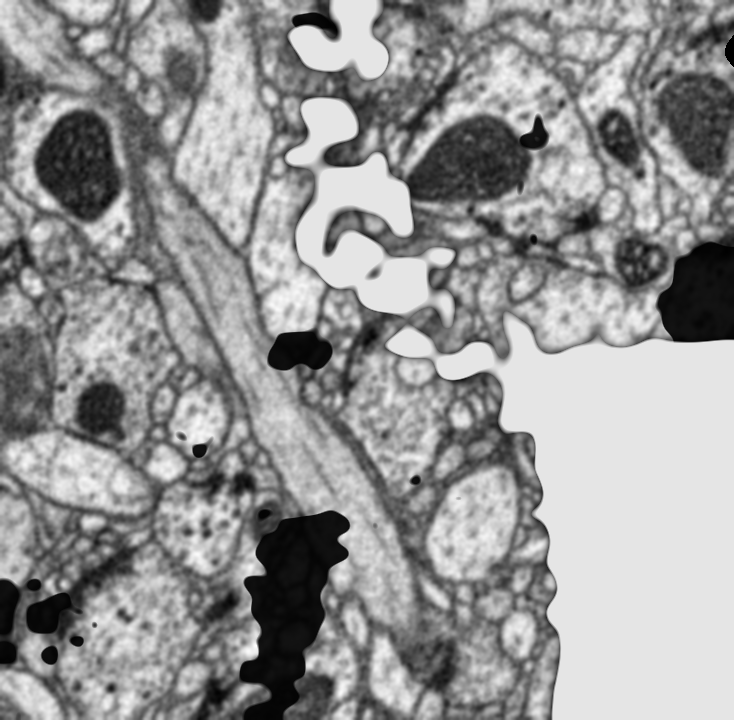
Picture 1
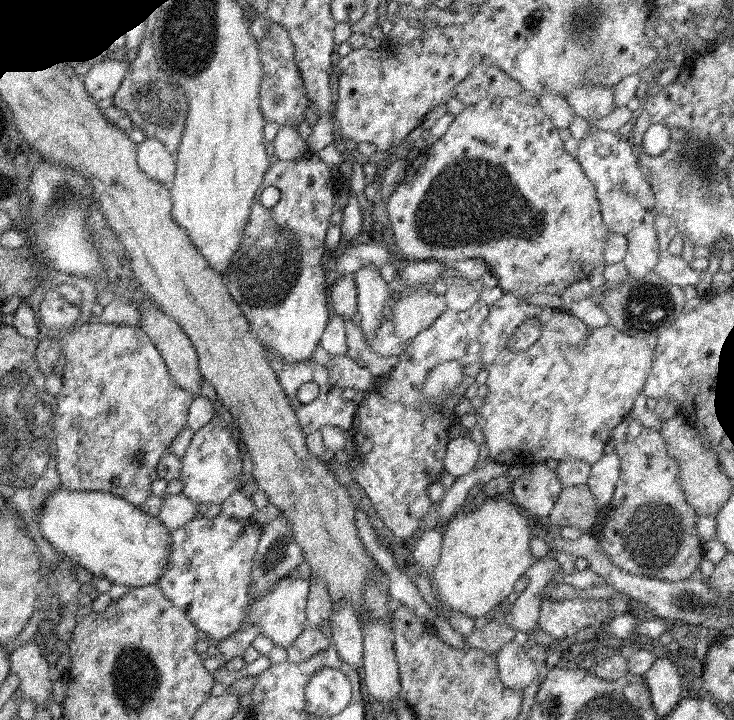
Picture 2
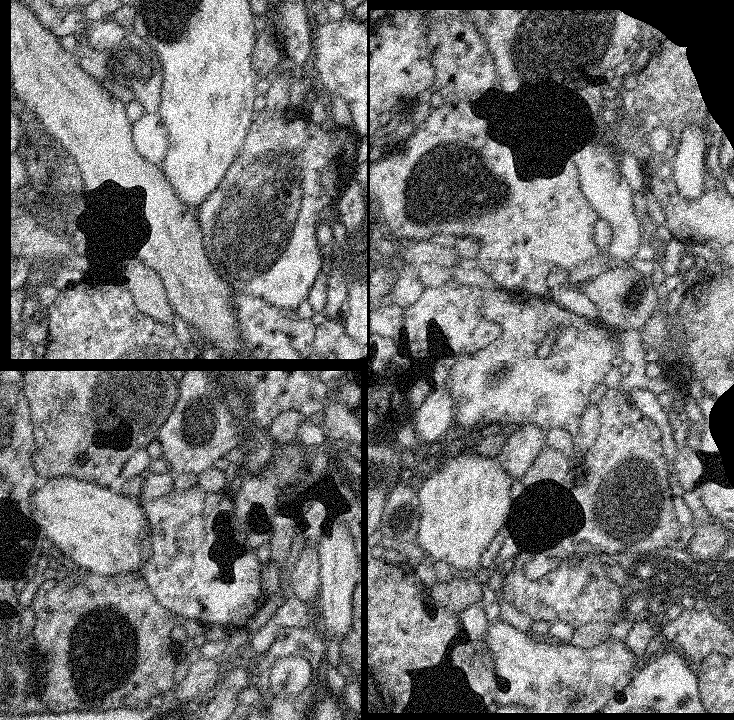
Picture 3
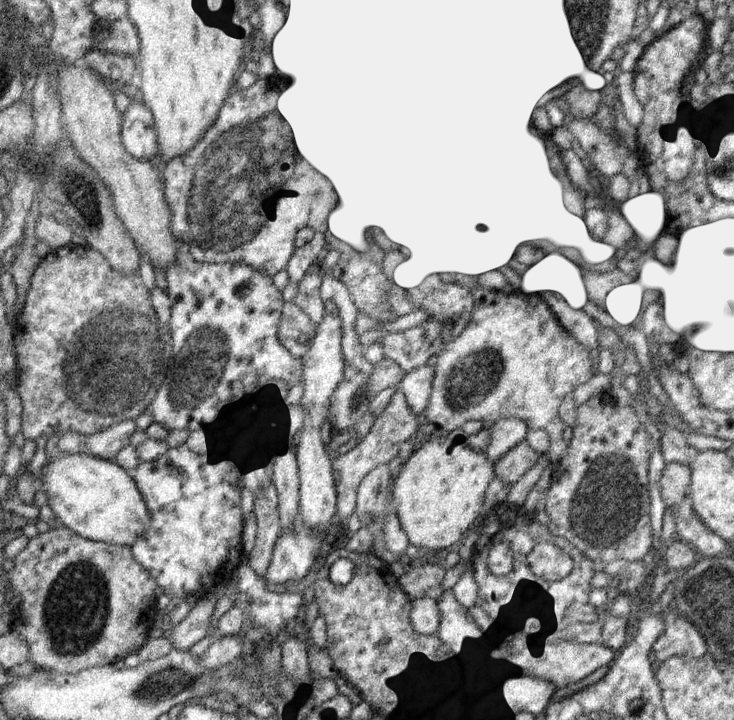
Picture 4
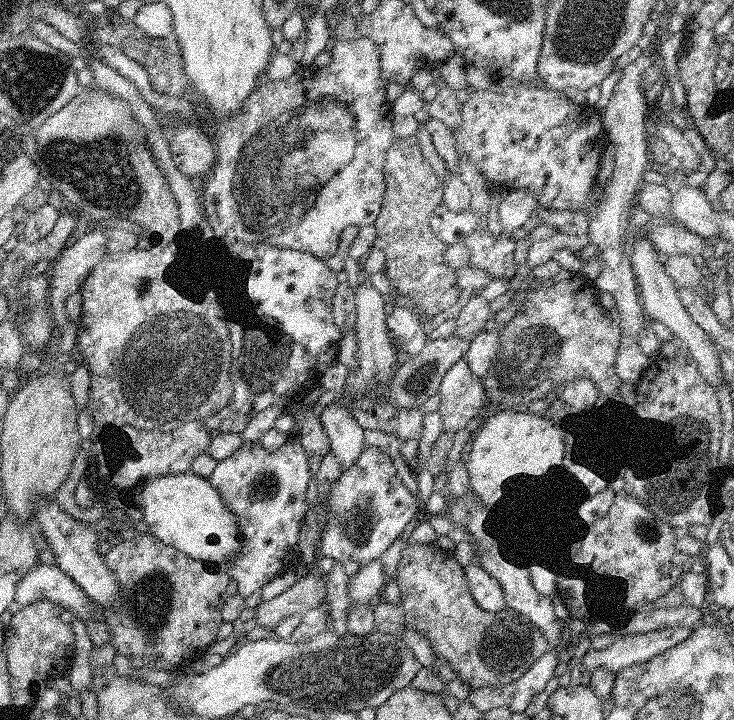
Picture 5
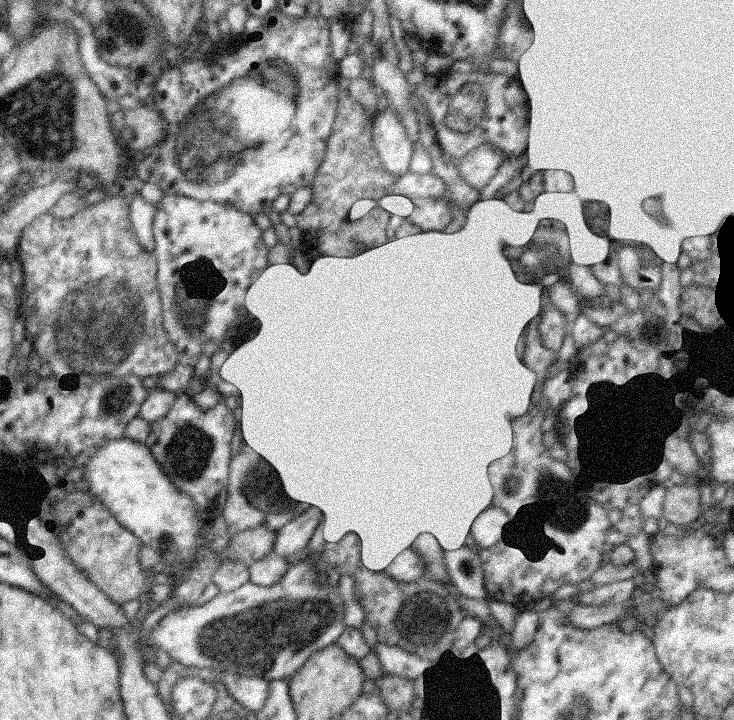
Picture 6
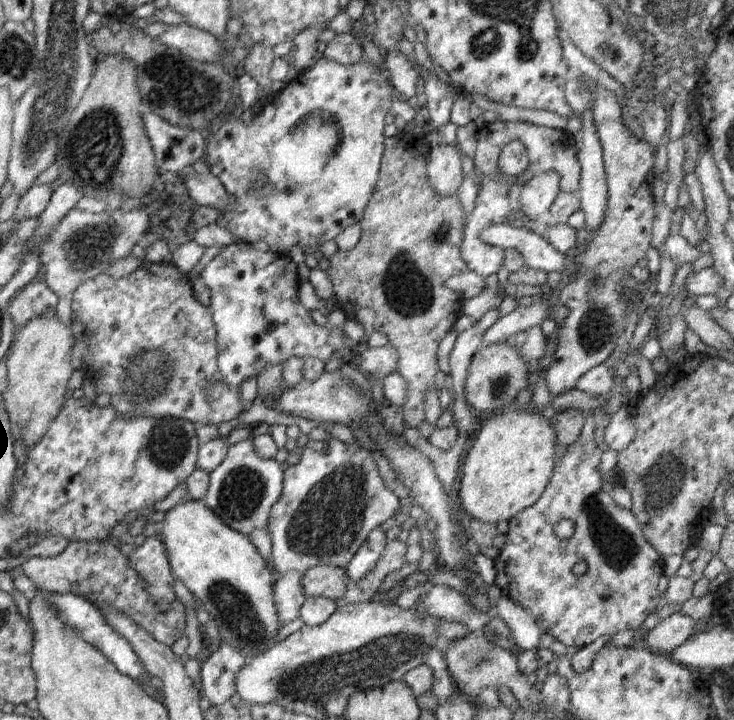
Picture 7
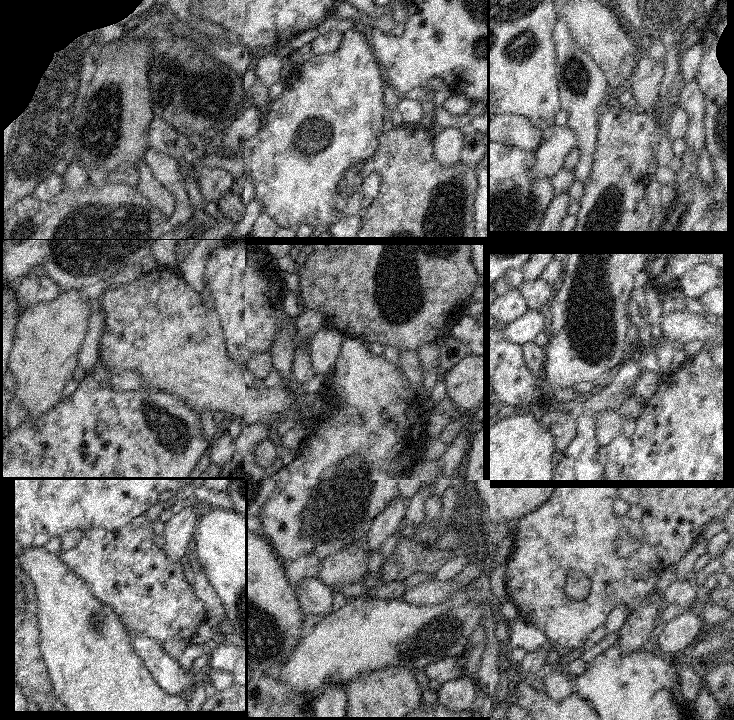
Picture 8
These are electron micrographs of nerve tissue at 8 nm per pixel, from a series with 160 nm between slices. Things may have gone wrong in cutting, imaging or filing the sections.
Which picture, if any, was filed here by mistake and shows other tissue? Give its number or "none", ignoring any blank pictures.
none

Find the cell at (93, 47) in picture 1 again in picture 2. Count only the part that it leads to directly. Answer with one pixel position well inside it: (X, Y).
(105, 77)

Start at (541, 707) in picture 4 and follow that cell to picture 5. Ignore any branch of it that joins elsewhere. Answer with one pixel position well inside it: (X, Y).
(637, 650)

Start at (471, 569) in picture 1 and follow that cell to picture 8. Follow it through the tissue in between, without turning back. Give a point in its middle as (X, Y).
(506, 472)

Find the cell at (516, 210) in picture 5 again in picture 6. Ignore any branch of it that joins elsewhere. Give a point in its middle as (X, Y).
(478, 169)

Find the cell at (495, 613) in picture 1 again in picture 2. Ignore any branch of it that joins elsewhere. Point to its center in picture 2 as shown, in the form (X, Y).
(496, 634)

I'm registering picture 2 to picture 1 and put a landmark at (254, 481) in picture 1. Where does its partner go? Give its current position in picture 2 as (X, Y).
(256, 530)

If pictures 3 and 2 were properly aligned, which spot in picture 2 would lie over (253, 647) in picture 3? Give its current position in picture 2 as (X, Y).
(286, 667)

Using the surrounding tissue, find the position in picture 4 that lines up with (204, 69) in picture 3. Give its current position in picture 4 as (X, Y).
(191, 46)

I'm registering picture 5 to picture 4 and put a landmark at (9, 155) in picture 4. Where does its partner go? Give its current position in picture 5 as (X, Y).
(56, 163)

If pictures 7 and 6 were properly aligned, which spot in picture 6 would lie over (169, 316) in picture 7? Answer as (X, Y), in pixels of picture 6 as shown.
(120, 267)

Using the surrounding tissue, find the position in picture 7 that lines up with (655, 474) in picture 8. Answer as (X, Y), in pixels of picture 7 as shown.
(667, 460)

